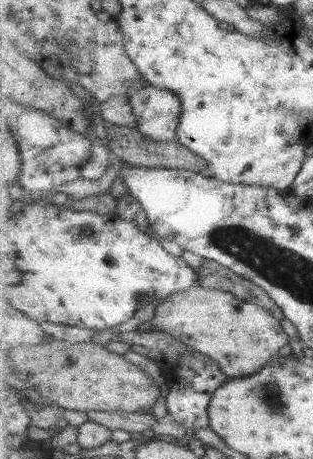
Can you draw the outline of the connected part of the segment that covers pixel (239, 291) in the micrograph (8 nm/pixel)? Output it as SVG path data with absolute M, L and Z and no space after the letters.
M204 258L201 269L197 270L199 285L205 288L212 288L222 291L229 291L240 299L258 304L267 309L272 316L278 320L286 318L282 308L270 297L267 291L256 285L253 281L238 275L230 268L224 267L217 261Z

